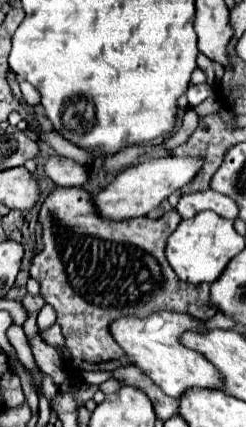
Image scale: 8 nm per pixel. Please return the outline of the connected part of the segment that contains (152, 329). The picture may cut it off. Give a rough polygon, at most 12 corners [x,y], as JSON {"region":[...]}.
{"region":[[182,313],[120,317],[112,337],[166,395],[224,389],[218,369],[180,343],[204,333]]}

